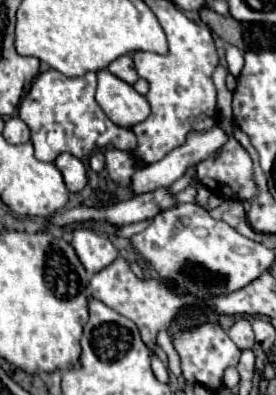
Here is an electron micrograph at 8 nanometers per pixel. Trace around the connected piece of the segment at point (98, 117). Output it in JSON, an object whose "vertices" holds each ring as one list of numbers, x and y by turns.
{"vertices":[[48,69,34,79,28,95,20,103,18,115,30,129,30,141,38,161,54,161,60,153,70,153,82,159,104,147,116,147,122,151,136,149,134,131,114,125,96,103,94,93,96,73,66,77,56,69]]}

